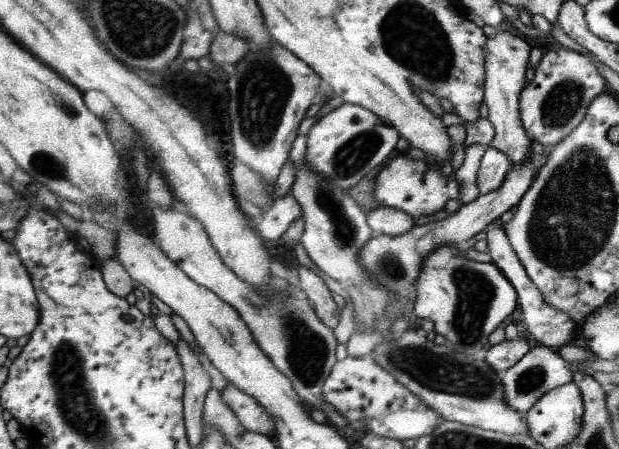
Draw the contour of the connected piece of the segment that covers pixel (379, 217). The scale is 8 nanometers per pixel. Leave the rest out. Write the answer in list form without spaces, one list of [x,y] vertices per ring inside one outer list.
[[[380,205],[366,216],[368,225],[376,234],[405,234],[415,226],[414,217],[396,208]]]

